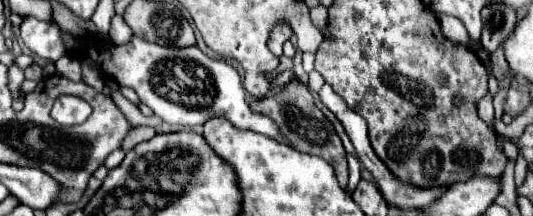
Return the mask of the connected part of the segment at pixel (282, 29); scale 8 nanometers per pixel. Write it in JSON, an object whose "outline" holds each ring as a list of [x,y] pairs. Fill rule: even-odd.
{"outline":[[[279,21],[279,23],[273,27],[271,35],[269,35],[269,49],[271,49],[277,57],[281,57],[281,53],[283,53],[283,43],[291,37],[291,31],[289,31],[289,29],[291,29],[291,27],[289,27],[287,23]]]}

